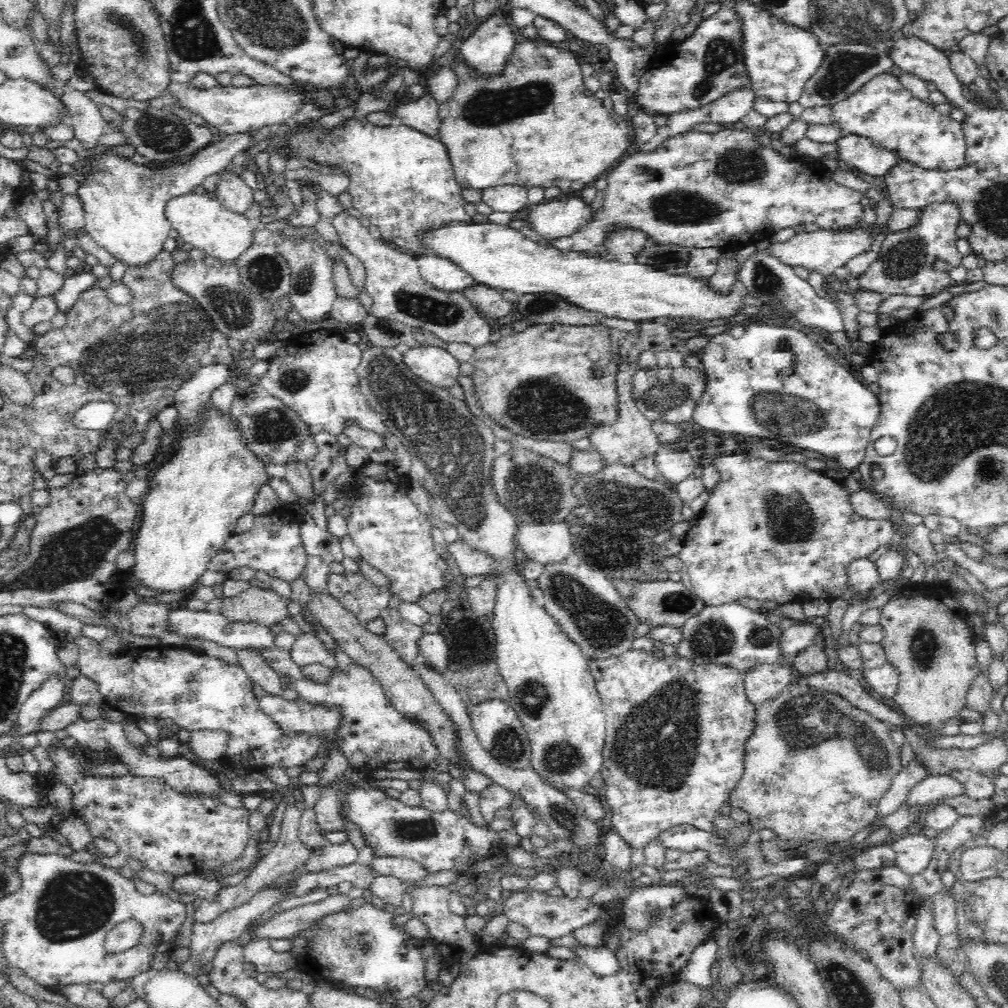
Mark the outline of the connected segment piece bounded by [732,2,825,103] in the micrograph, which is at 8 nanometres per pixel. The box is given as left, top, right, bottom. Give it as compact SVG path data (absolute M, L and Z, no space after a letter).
M734 2L732 6L743 18L745 65L756 96L774 102L796 102L805 82L815 73L824 58L824 49L814 33L796 29L778 19L772 19L767 10L747 2Z

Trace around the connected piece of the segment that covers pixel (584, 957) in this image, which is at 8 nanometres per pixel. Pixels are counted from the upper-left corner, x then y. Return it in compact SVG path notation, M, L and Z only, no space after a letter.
M580 943L572 948L572 952L588 967L594 977L605 978L614 975L620 968L617 958L605 945L588 946Z

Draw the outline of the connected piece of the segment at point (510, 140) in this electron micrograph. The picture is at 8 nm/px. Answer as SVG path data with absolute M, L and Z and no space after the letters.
M518 39L518 42L515 44L514 52L511 54L510 59L508 60L508 64L506 64L505 73L502 76L496 76L496 78L492 78L492 80L487 80L487 78L473 78L474 75L471 74L471 70L465 66L465 62L463 59L454 57L450 65L454 67L454 71L456 71L456 77L458 77L458 88L456 88L456 92L448 99L445 100L443 103L439 104L439 136L440 142L443 142L446 145L448 156L451 159L451 164L453 165L454 174L456 175L456 181L460 183L462 188L476 188L476 190L482 190L488 187L493 186L504 186L504 185L511 185L512 183L516 183L520 186L542 186L544 188L551 187L551 186L558 186L561 188L563 194L571 194L571 193L578 193L580 192L585 186L590 184L594 184L594 182L602 177L605 176L609 170L612 170L616 167L619 162L622 160L624 154L626 154L626 148L630 144L630 128L628 128L628 124L626 123L626 116L618 115L615 112L608 111L604 105L602 104L602 99L597 98L592 91L589 91L586 87L584 87L583 83L583 76L582 71L580 70L580 62L581 59L570 50L564 50L562 48L550 46L547 44L543 44L542 42L535 41L534 39L522 40Z

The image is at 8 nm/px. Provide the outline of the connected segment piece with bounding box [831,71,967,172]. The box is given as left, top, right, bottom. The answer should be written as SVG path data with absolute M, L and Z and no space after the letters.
M888 71L865 82L848 98L831 107L834 122L844 129L845 134L870 138L876 145L896 151L902 161L922 169L942 172L965 167L967 146L962 121L952 120L918 100Z

